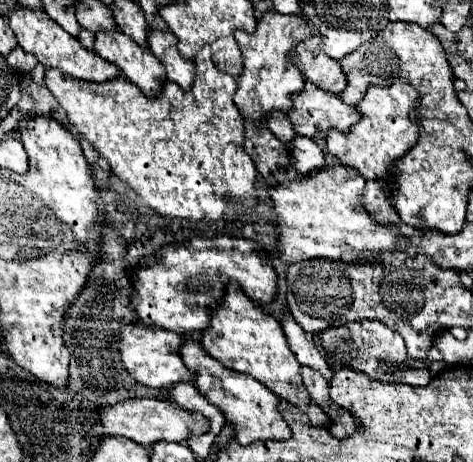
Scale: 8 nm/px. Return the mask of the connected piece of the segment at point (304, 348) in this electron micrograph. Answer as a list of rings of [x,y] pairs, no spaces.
[[[288,311],[282,313],[280,325],[282,325],[284,335],[286,335],[288,343],[290,343],[290,349],[294,351],[298,361],[302,365],[308,365],[308,367],[320,371],[326,379],[330,379],[332,377],[332,369],[328,369],[328,365],[326,365],[324,357],[320,355],[320,351],[306,339],[306,333],[302,331],[302,327],[294,321],[294,317]]]

